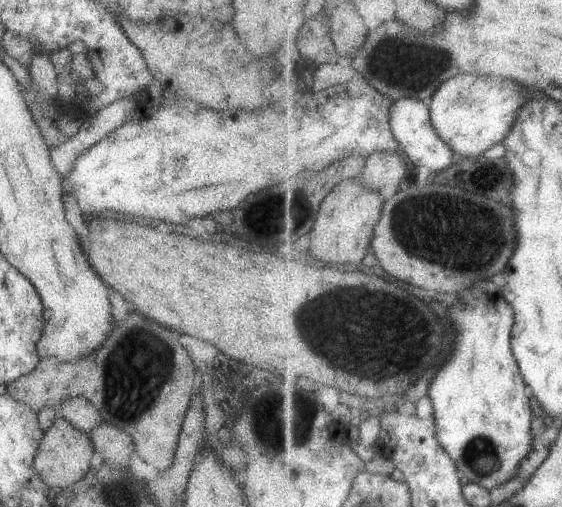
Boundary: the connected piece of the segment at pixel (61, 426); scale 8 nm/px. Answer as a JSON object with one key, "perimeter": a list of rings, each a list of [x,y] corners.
{"perimeter":[[[54,417],[53,422],[41,437],[33,460],[33,470],[47,488],[66,489],[79,482],[90,469],[89,460],[93,454],[90,438],[77,430],[64,418]]]}

